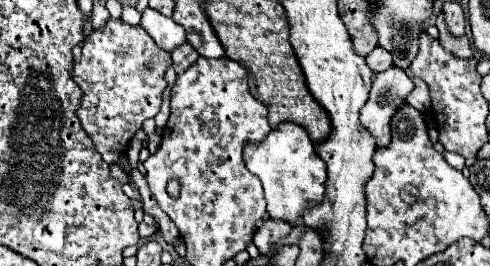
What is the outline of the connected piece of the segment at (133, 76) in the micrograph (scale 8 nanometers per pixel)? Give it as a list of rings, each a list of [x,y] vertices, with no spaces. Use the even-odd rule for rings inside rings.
[[[109,18],[103,28],[93,30],[87,36],[87,40],[81,42],[81,58],[73,62],[73,70],[71,70],[71,78],[83,90],[81,106],[77,108],[77,118],[83,130],[93,140],[95,150],[101,154],[105,162],[123,166],[121,156],[127,152],[129,142],[141,130],[141,124],[159,112],[159,106],[163,102],[163,90],[167,88],[163,76],[169,66],[171,66],[169,52],[153,44],[153,40],[149,40],[149,34],[141,26],[131,26],[125,24],[123,20]]]

